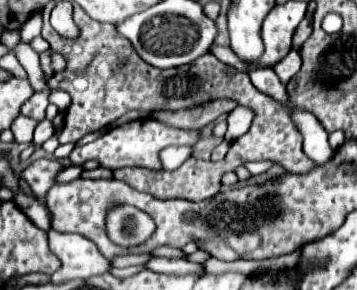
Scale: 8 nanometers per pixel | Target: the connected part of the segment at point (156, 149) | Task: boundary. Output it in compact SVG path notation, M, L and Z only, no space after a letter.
M135 120L123 126L117 126L109 132L105 132L103 136L99 136L97 140L85 144L85 146L77 146L71 154L69 160L73 160L73 164L83 164L87 160L97 160L99 166L109 168L109 170L117 170L117 168L125 168L125 166L143 166L143 168L151 168L151 170L161 170L161 162L159 162L159 152L167 146L193 146L199 138L197 130L177 130L177 128L169 128L161 122L155 120Z

